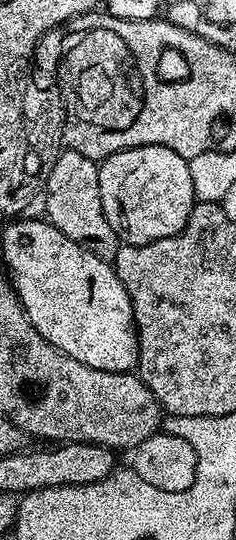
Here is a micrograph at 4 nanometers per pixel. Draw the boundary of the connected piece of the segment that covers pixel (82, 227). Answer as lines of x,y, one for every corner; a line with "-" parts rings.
65,150
65,153
55,160
48,165
50,168
49,177
45,180
44,215
49,223
54,224
63,234
67,234
67,238
74,240
100,260
112,262
119,241
115,230
111,230
111,222
107,222
107,214
103,214
103,202
99,198
98,161
72,150

